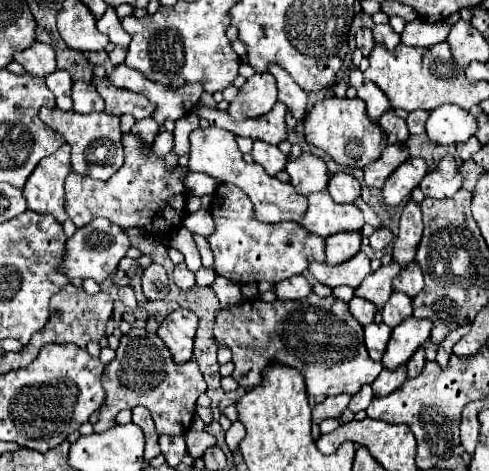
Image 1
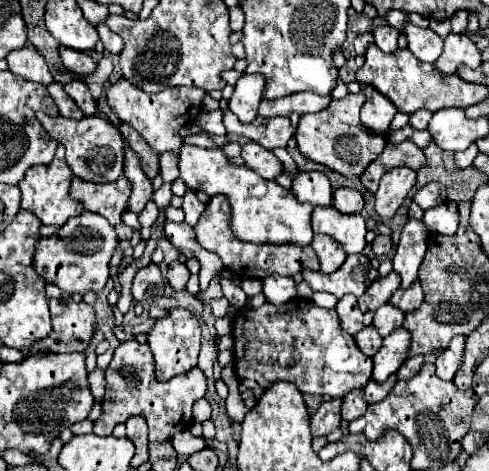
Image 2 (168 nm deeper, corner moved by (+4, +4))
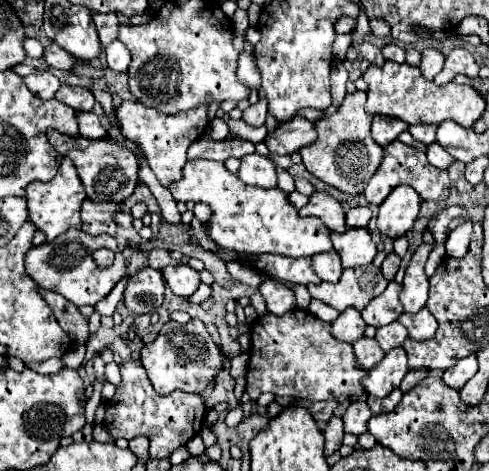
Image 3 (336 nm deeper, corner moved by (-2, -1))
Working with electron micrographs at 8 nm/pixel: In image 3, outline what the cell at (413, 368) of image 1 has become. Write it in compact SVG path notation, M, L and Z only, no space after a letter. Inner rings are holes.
M416 369L416 371L408 371L406 373L406 377L402 379L402 383L400 383L400 389L406 393L406 391L410 391L416 383L420 383L424 377L428 375L428 371L424 371L424 369Z

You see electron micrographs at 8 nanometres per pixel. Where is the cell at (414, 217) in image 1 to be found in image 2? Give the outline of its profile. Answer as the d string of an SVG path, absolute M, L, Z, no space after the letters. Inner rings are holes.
M410 218L402 230L400 244L392 260L394 272L398 272L402 278L402 288L410 288L418 280L418 270L426 254L426 244L428 244L428 230L424 222Z

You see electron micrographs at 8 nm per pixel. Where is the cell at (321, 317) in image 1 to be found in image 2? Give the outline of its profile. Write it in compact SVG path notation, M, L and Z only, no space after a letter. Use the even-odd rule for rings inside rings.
M294 298L282 306L264 302L260 308L240 308L234 318L234 368L238 380L254 388L270 388L272 382L292 382L302 394L318 394L342 398L354 388L364 388L372 376L372 358L364 356L356 346L354 338L338 326L336 310L324 310L310 300Z

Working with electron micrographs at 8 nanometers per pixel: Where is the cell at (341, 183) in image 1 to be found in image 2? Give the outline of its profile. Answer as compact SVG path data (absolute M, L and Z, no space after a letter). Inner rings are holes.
M336 188L332 206L342 214L358 214L364 208L364 196L352 188Z

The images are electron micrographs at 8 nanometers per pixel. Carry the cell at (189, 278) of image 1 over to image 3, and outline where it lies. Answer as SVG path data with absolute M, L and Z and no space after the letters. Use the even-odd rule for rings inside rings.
M186 263L168 265L162 269L162 275L164 275L168 287L174 291L174 295L180 295L180 297L190 297L200 285L198 271L194 271Z

